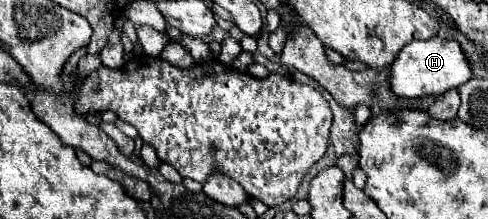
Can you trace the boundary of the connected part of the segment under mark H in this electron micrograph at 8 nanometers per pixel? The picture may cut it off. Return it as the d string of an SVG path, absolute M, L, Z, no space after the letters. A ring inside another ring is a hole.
M431 37L425 41L411 41L405 45L395 61L389 65L389 87L397 97L417 99L423 95L437 97L453 87L463 85L471 79L471 67L461 51L461 45L453 39Z

